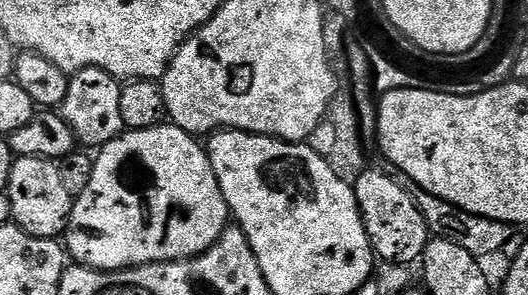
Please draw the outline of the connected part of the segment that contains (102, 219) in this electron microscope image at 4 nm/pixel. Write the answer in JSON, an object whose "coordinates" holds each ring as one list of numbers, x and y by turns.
{"coordinates":[[171,122,156,124,153,128,134,128,126,130,110,142,101,145,93,161,91,183,83,194,79,194,73,201,69,225,65,228,63,247,70,257,73,256,78,265,94,268,100,272,121,272,124,268,138,268,141,264,162,264,168,260,190,260,207,251,225,233,230,223,229,207,223,198,223,190,219,190,219,178,215,178,215,170,211,170,209,153,206,145,190,132,184,132]]}

